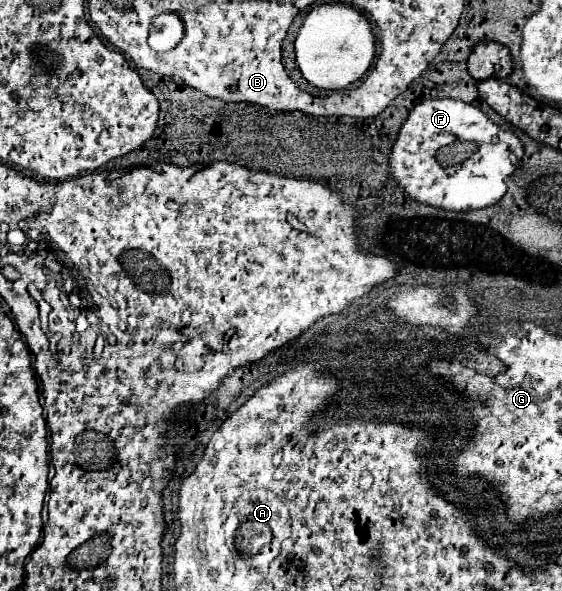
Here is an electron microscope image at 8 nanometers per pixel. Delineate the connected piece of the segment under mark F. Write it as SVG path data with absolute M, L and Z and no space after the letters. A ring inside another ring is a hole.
M428 99L418 103L402 123L388 157L388 169L390 179L394 179L410 199L448 211L470 211L500 201L506 193L504 179L512 175L520 157L520 139L512 131L492 123L480 109L456 99ZM446 143L452 144L442 147ZM438 162L444 167L454 167L444 169Z

